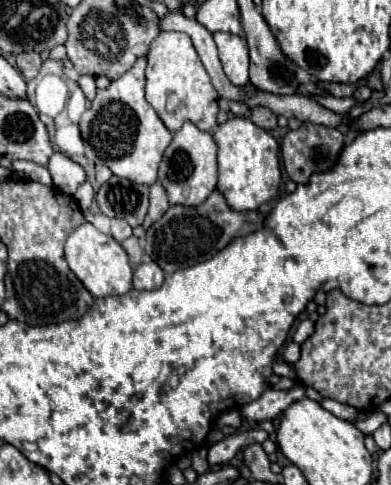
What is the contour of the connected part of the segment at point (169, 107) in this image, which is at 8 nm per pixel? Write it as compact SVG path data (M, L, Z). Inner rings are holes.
M161 32L149 48L147 54L147 102L155 108L157 116L163 124L177 132L185 120L191 120L199 130L213 130L217 126L217 112L219 112L219 94L211 86L209 74L205 72L199 56L193 48L193 42L183 32Z

